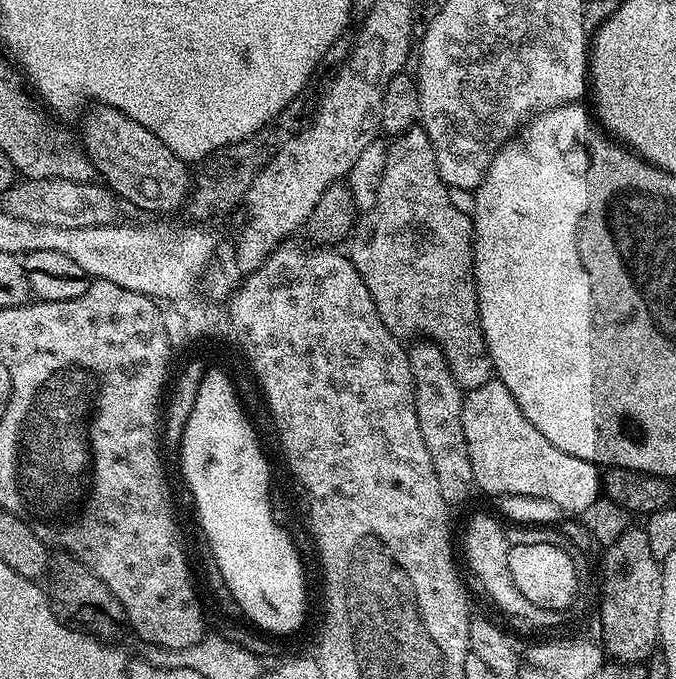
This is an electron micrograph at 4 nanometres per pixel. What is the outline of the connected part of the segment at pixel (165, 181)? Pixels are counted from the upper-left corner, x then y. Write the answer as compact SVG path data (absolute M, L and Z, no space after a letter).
M93 103L89 108L92 109L85 114L84 125L80 128L84 135L82 147L88 154L88 160L96 167L99 179L111 188L121 201L129 200L134 207L141 208L144 212L176 212L179 208L183 209L194 187L193 173L188 173L189 165L179 160L174 150L170 150L170 146L162 142L162 138L150 134L146 126L138 126L134 118L105 104Z

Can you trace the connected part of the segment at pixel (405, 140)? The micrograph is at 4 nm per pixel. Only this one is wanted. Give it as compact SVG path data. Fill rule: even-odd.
M413 126L407 128L399 136L395 137L386 148L386 166L382 170L382 182L378 186L378 198L374 202L372 209L363 213L354 225L354 231L350 236L350 259L352 265L358 270L362 282L366 282L366 290L370 290L370 298L374 298L374 306L390 334L394 334L401 342L411 341L413 338L427 338L432 343L437 344L444 351L446 362L450 366L450 374L454 374L454 382L458 382L461 390L477 388L493 379L492 360L486 350L486 342L482 334L480 325L480 315L478 314L478 298L476 297L476 279L472 269L472 217L469 213L458 210L453 193L448 185L442 182L438 174L438 166L434 158L434 146L426 134L423 126Z

